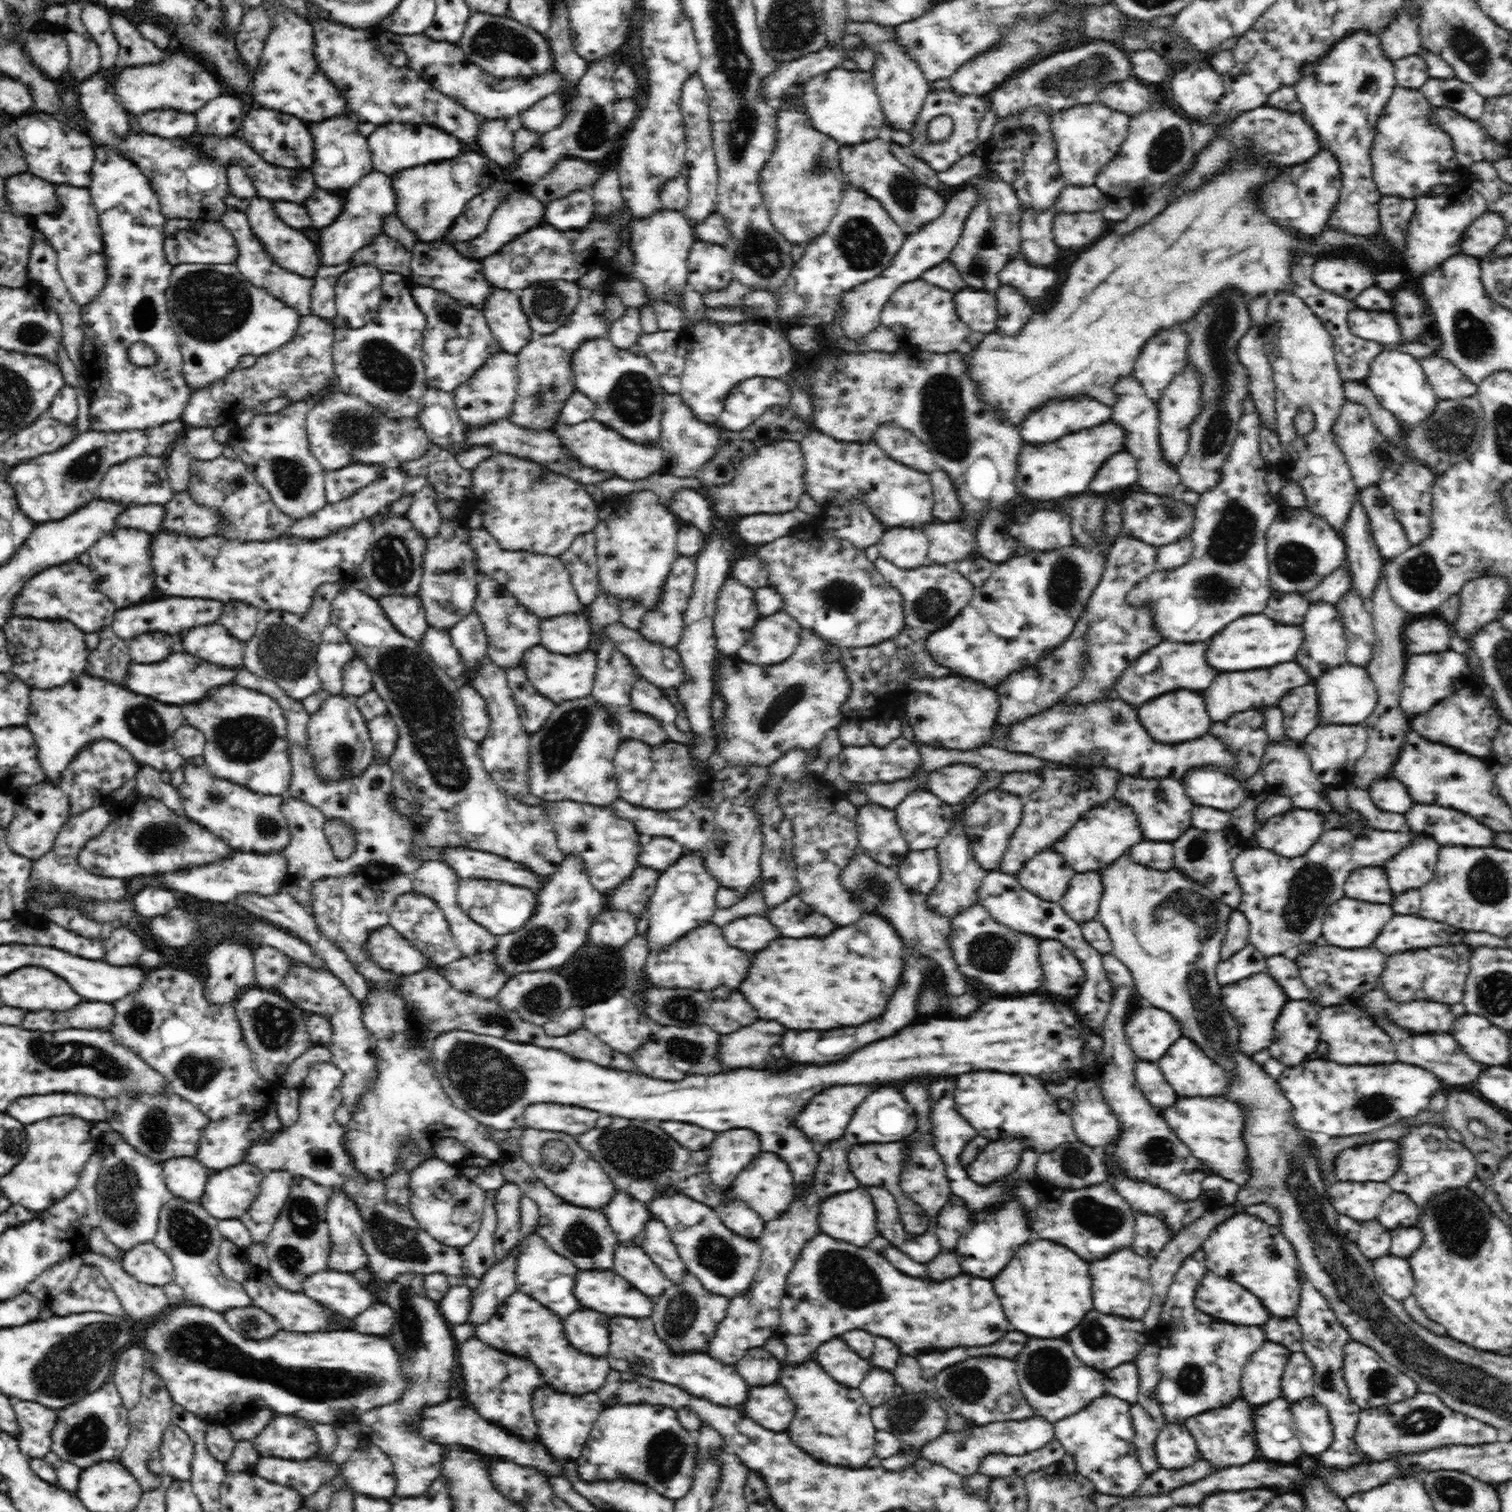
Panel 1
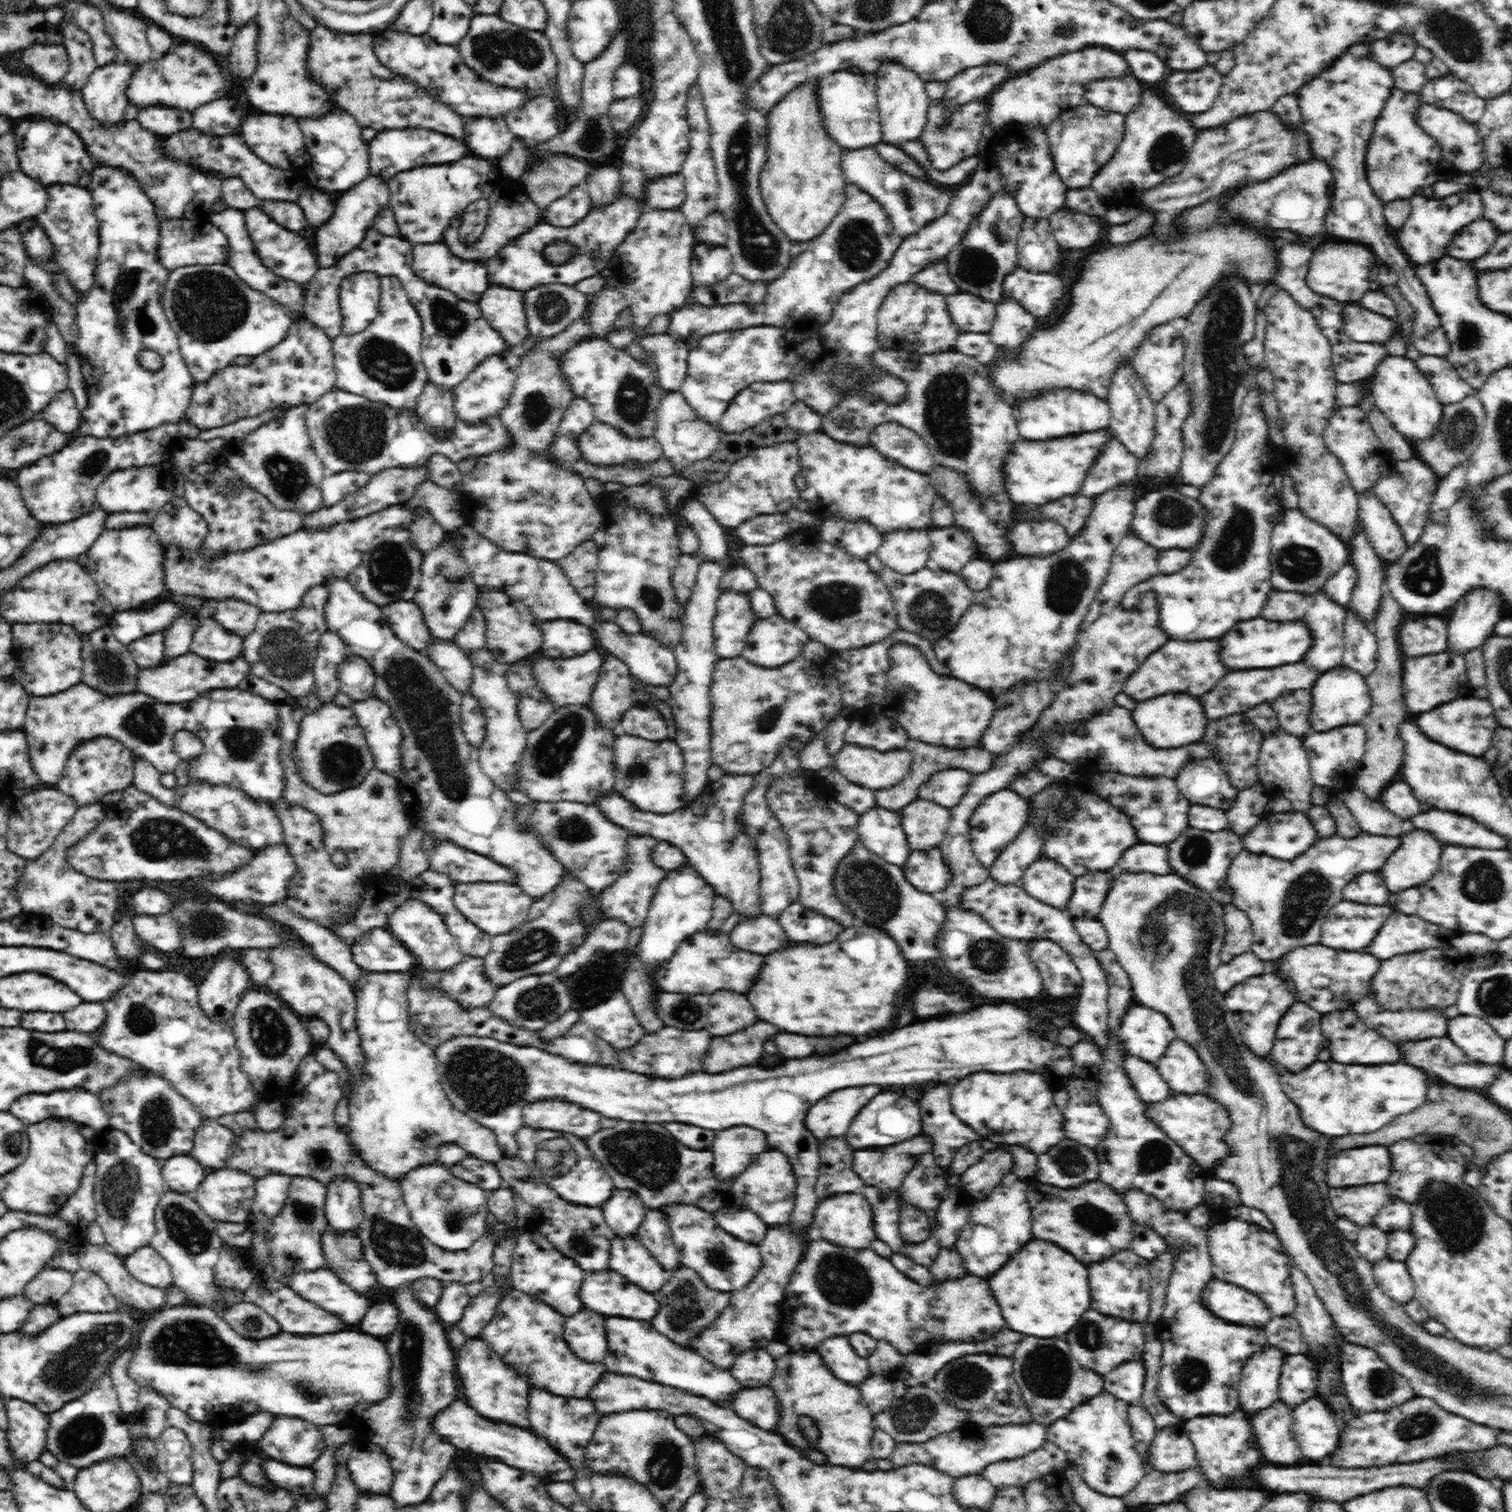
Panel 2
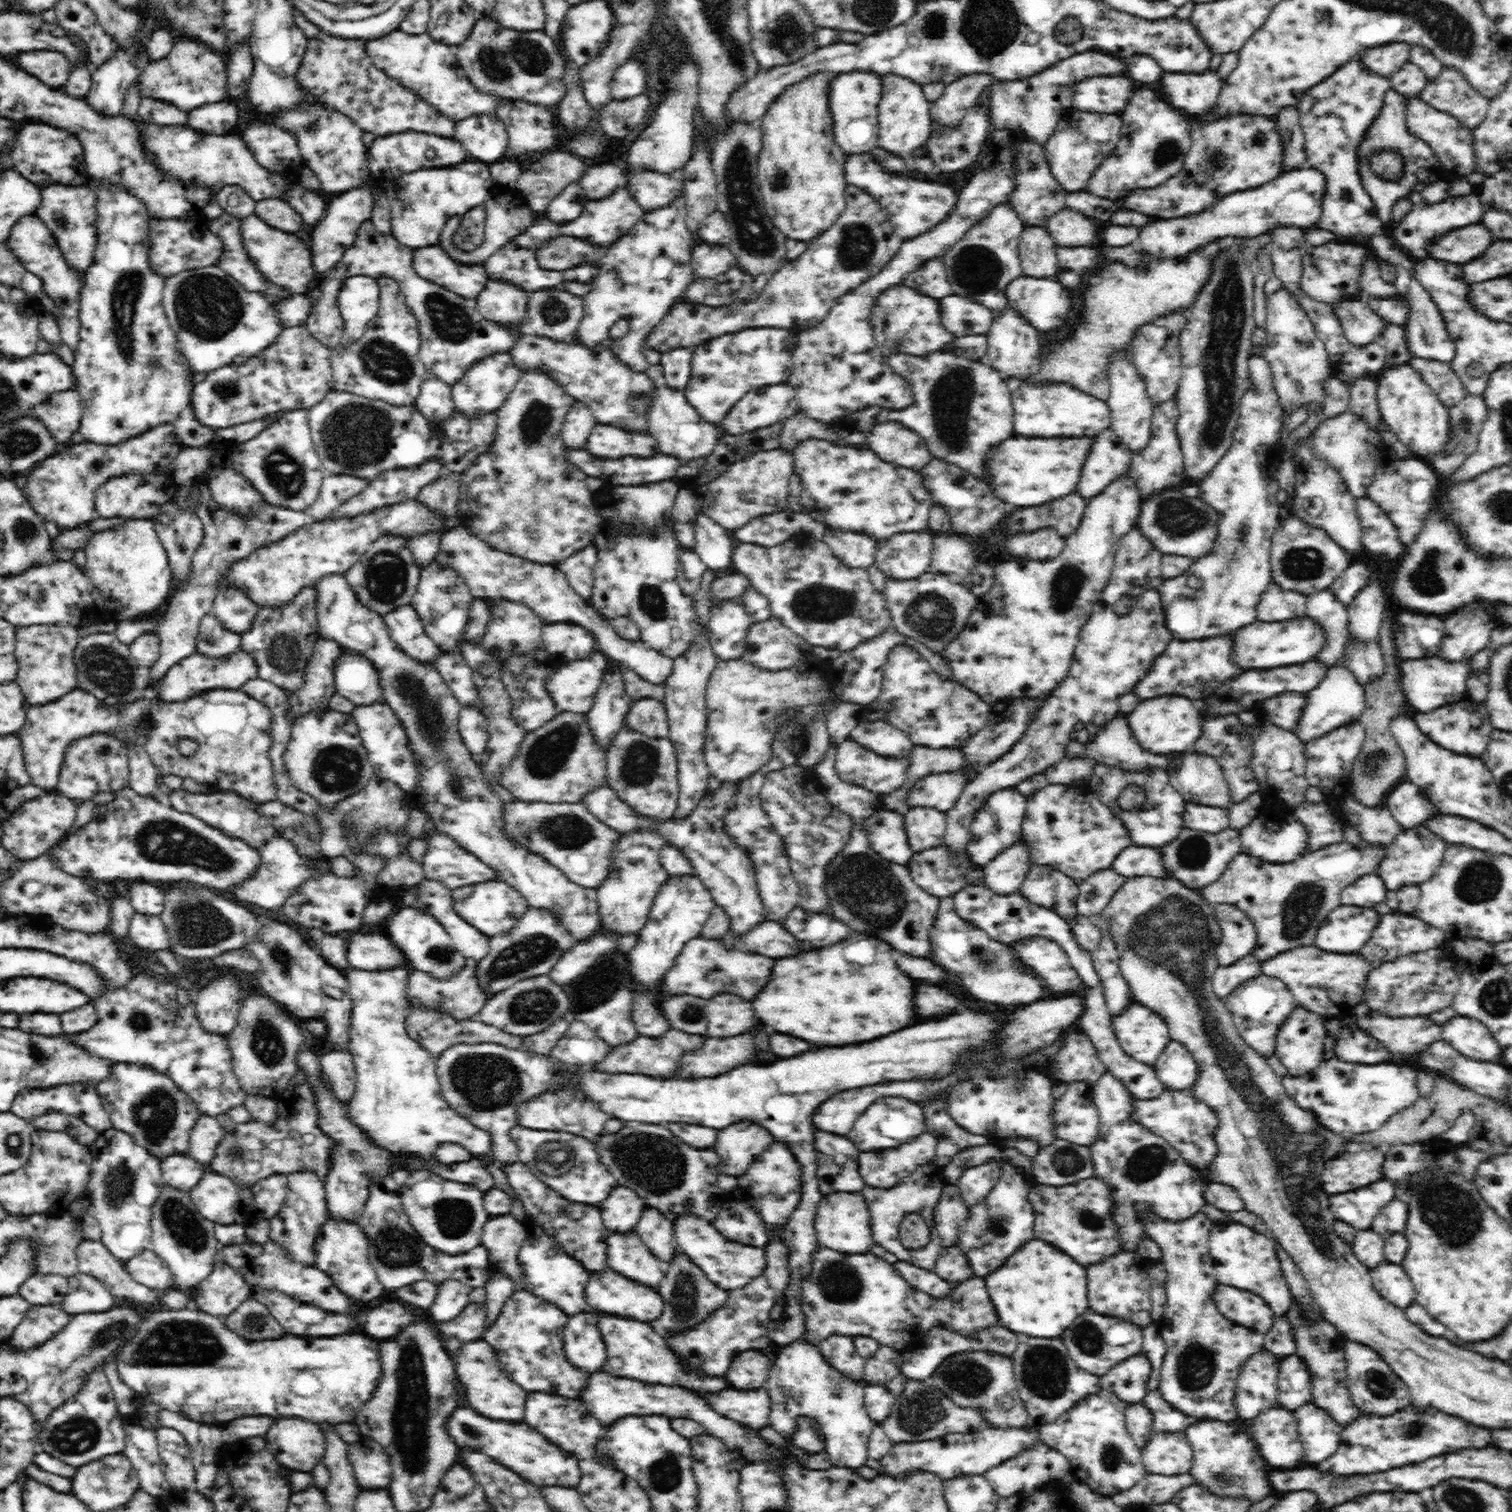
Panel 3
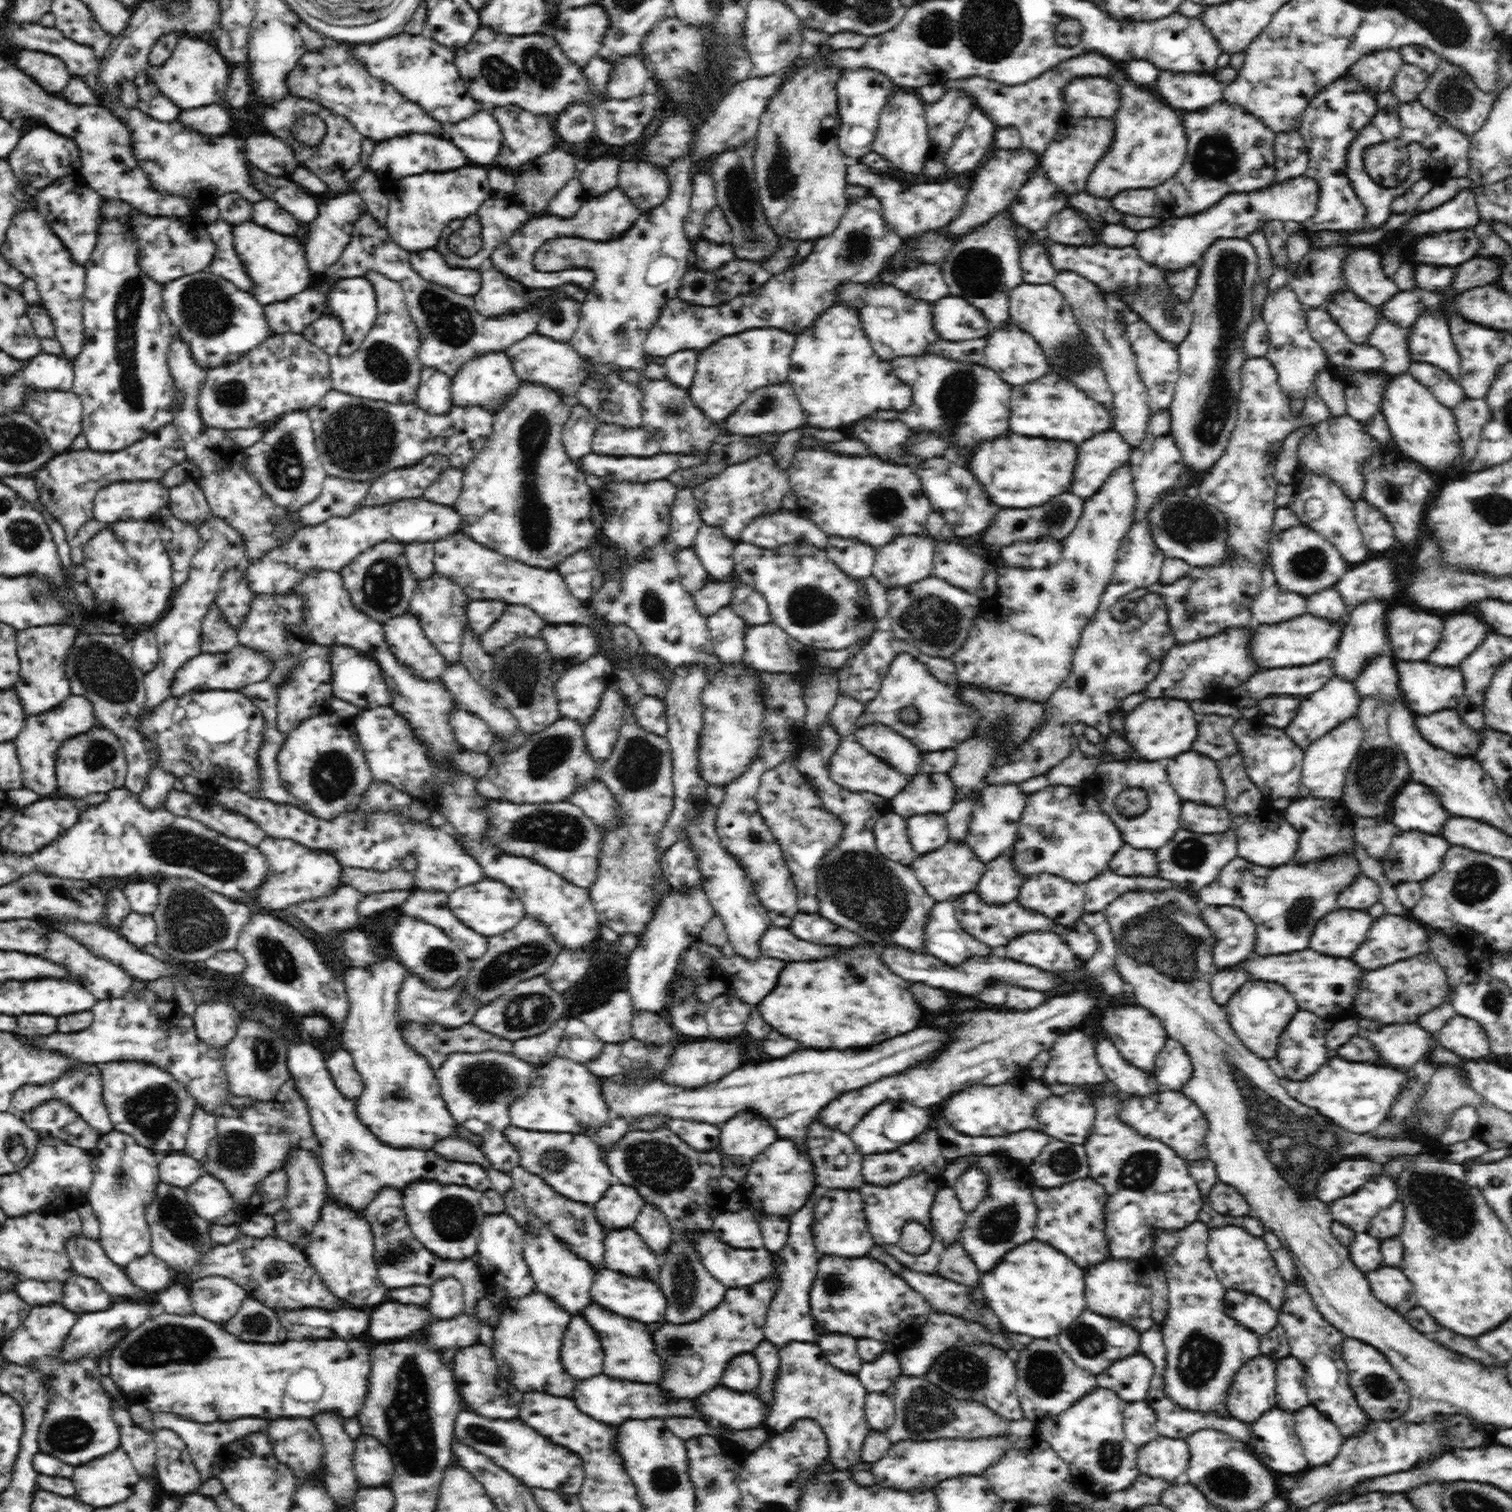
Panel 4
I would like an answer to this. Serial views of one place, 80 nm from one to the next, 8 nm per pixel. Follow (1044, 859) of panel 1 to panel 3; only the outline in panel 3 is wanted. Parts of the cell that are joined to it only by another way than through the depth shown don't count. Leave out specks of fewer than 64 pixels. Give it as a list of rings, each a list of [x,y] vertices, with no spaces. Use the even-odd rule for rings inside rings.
[[[1050,866],[1029,868],[1019,892],[1027,902],[1052,910],[1063,920],[1070,921],[1078,915],[1078,882]]]

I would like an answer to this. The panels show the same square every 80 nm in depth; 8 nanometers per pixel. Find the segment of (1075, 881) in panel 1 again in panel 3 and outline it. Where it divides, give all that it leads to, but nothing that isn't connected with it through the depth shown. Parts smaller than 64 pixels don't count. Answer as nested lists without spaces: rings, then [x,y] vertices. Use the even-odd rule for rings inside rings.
[[[1113,869],[1100,871],[1086,880],[1078,882],[1080,894],[1078,897],[1078,915],[1090,917],[1102,914],[1104,908],[1112,902],[1116,891],[1128,882],[1128,878],[1117,874]]]

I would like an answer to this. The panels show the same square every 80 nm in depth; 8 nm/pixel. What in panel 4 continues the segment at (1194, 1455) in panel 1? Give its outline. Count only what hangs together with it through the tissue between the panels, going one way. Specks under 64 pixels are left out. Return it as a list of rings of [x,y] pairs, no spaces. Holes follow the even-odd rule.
[[[1157,1435],[1155,1439],[1138,1447],[1137,1466],[1139,1474],[1174,1482],[1186,1473],[1191,1458],[1184,1439]]]

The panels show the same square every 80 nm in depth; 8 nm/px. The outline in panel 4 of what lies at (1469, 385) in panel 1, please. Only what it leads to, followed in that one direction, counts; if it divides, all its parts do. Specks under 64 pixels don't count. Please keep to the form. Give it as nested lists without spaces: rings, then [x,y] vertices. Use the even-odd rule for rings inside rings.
[[[1411,362],[1407,371],[1418,383],[1427,387],[1435,400],[1444,407],[1454,409],[1463,402],[1465,391],[1452,378],[1428,363]]]

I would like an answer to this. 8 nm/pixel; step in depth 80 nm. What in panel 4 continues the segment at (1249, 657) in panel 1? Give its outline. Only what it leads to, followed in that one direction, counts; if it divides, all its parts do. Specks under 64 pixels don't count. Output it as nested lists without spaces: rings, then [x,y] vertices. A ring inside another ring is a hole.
[[[1303,614],[1290,622],[1258,626],[1252,636],[1252,656],[1264,668],[1282,668],[1282,666],[1306,666],[1322,659],[1333,658],[1340,644],[1347,620],[1328,620],[1314,618],[1312,614]]]

